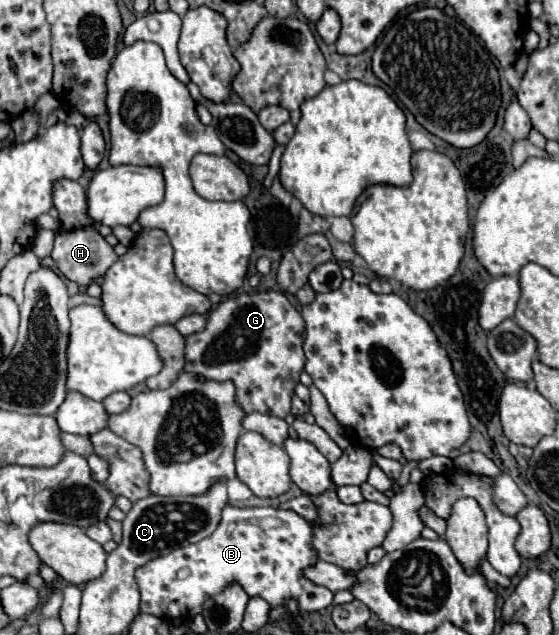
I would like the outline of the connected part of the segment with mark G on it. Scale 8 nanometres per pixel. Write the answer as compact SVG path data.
M238 292L208 312L202 332L186 338L184 372L196 374L202 382L234 382L236 404L246 414L260 412L286 418L294 386L306 362L302 342L304 320L284 292Z

